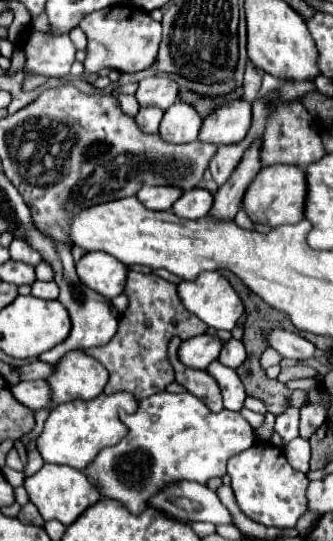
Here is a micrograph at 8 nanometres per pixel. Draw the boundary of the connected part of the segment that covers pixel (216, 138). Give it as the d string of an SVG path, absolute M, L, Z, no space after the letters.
M244 99L228 101L214 109L202 123L200 141L216 145L240 143L252 123L252 105Z

